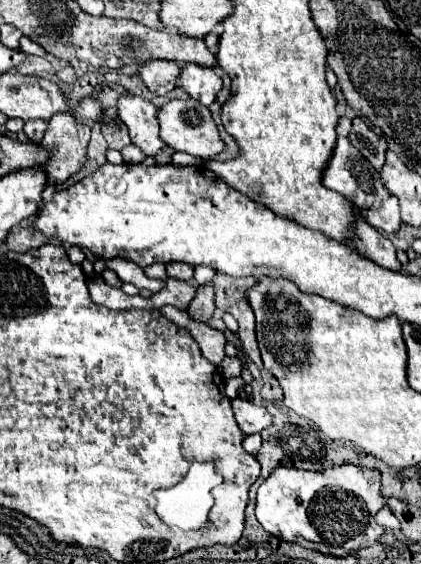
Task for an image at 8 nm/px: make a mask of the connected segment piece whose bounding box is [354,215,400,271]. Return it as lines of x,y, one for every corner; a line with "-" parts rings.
358,215
354,219
354,233
362,241
364,253
372,261
378,261
378,265
382,265
386,269
392,269
392,271
398,271
400,269
400,263
396,259
396,249
394,249
392,241
386,235
382,235
378,229
374,229
372,225
368,225

